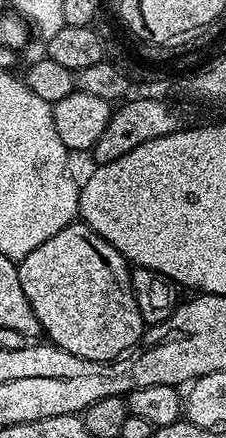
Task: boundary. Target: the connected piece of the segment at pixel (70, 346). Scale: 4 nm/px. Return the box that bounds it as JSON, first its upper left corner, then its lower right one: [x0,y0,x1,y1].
[17,223,144,361]

